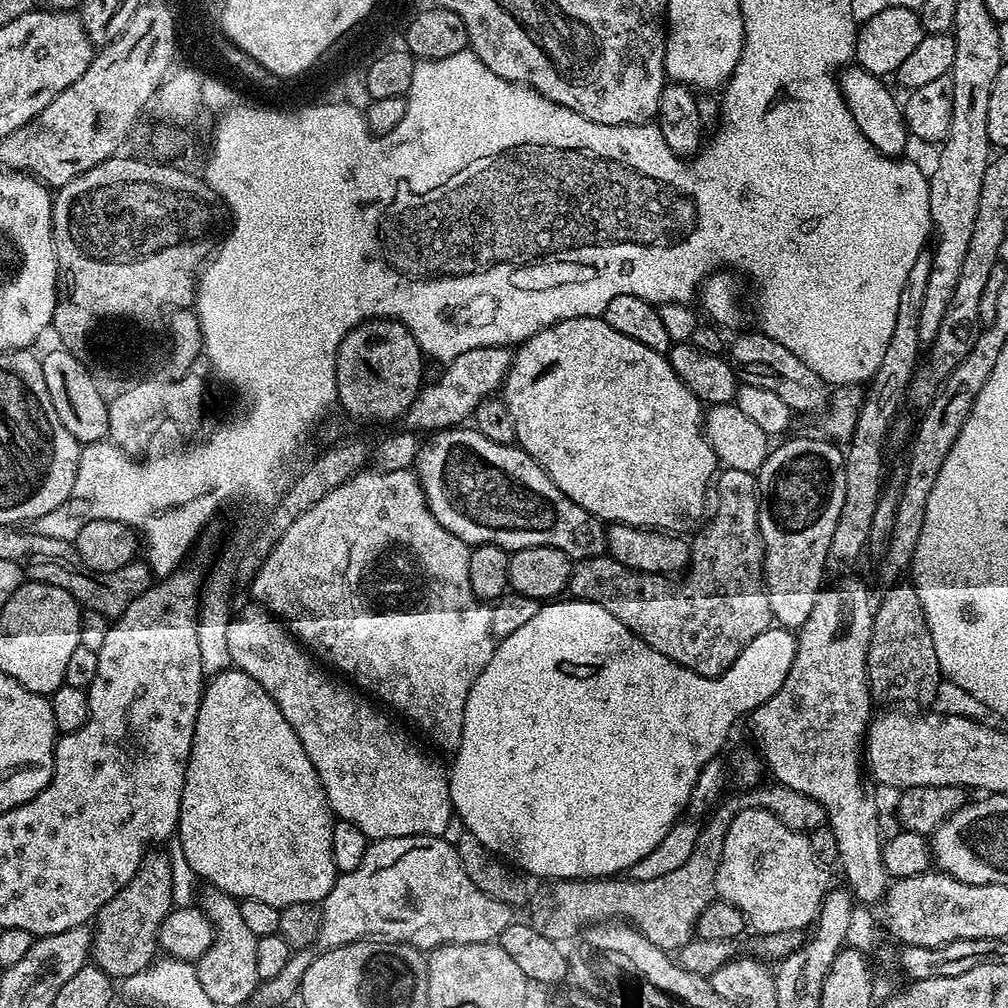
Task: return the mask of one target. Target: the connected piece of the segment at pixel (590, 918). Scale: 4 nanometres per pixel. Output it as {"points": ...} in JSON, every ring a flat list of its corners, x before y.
{"points":[[772,782,769,785,769,788,752,786,744,790,748,792,742,793,741,796,732,796,728,801,725,799,723,801,724,808,723,804,717,807,707,817,707,820,709,819,708,825,703,825,700,828,700,836,696,840,696,847,693,848,688,861,682,866,678,866,678,870,673,870,662,878,653,878,651,882,634,882,627,878,581,878,578,880,549,879,547,882,537,883,540,885,537,888,533,887,527,897,527,923,532,924,534,930,538,930,538,934,542,934,545,938,559,941,561,939,560,932,576,934,594,924,623,922,641,932,650,943,658,946,663,952,675,953,682,946,686,946,688,940,693,939,698,914,702,914,702,910,706,910,706,906,710,906,716,896,716,871,722,854,722,842,726,842,726,830,739,812,747,808,766,808,770,814,774,814,780,819,782,826,795,832,803,830,805,833,809,833,816,828,825,827,824,807,818,802,814,802,814,798,806,798,806,794,798,794,798,790,790,790,784,784]]}

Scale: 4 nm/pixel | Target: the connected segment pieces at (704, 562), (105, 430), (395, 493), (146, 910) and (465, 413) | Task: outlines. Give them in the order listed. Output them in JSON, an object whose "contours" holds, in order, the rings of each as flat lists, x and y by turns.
{"contours":[[[724,468,715,477,714,496,715,492,716,509,713,512,711,509,710,519,691,537,692,553,688,567,679,578,630,570,630,566,622,566,622,562,613,556,601,554,575,561,566,589,571,599,602,606,602,610,614,614,618,622,625,624,635,636,641,636,651,648,658,650,658,654,666,654,666,658,703,676,722,675,738,654,742,654,742,650,758,638,758,634,774,624,770,598,764,585,764,547,758,526,760,494,757,477,746,470]],[[53,346,45,356,42,356,40,365,42,366,42,378,46,378,46,390,50,390,50,402,54,402,54,414,58,414,58,422,62,422,62,426,66,426,70,434,74,434,74,438,81,446,96,444,99,440,105,439,110,432,108,426,109,401,106,396,104,400,103,394,100,393,100,388,96,385,97,377,92,369,85,366,78,358,74,358,72,352,59,346]],[[361,470,355,476,351,476,342,486,338,486,338,490,330,490,330,494,326,494,326,498,322,498,322,502,318,502,318,506,310,506,310,510,306,510,306,514,302,514,302,518,295,520,290,526,290,530,286,530,286,534,282,534,282,538,274,546,274,550,270,550,270,554,256,571,256,577,250,581,250,588,252,588,253,598,256,599,253,601,259,607,267,608,273,616,283,621,293,637,305,649,310,650,313,657,319,658,329,669,335,670,341,677,347,678,357,689,371,694,381,705,387,706,393,713,401,712,405,716,405,718,403,717,405,721,413,720,438,747,445,748,448,754,455,753,462,738,462,722,470,686,474,686,478,674,482,674,482,670,486,670,486,662,490,662,497,641,490,630,491,607,485,601,477,600,474,592,470,590,469,545,464,544,462,538,454,538,454,534,450,534,450,530,443,528,438,522,438,518,434,518,434,514,430,514,415,471]],[[160,850,149,851,134,878,94,917,90,956,96,967,120,982,149,968,158,956,160,927,173,907,172,864]],[[511,347,475,348,458,354,458,358,443,365,444,373,433,384,425,383,404,413,403,423,420,434,439,432,441,428,455,428,471,421,478,402,501,391,504,379,512,365]]]}

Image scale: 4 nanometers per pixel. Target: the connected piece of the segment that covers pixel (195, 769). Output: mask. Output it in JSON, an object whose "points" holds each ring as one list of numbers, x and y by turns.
{"points":[[229,666,224,672,217,672,204,685,204,697,198,706,198,718,194,726,194,742,190,750,190,758,186,766,186,778,182,790,182,806,180,807,180,852,188,863,188,868,196,876,205,880,205,885,214,887,227,896,235,896,237,900,255,898,258,902,267,902,268,905,282,909,295,904,319,905,330,894,338,875,334,866,334,850,332,849,332,826,334,813,328,805,322,782,314,770,314,762,302,750,302,742,298,742,298,734,294,734,294,726,286,722,282,710,278,710,278,702,250,678,240,668]]}

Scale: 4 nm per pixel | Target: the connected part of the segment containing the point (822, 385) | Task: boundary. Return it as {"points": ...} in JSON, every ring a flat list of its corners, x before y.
{"points":[[753,330,742,333,733,344,731,341,727,345,726,359,735,370,740,384,763,386,765,390,774,390,774,394,778,394,778,398,782,398,782,402,786,402,786,406,790,406,793,413,820,414,827,409,830,385,822,378,818,378,818,374,814,374,814,370,810,370,806,362,794,358,794,354,786,350,786,346,774,342,774,338,770,338,765,332]]}

